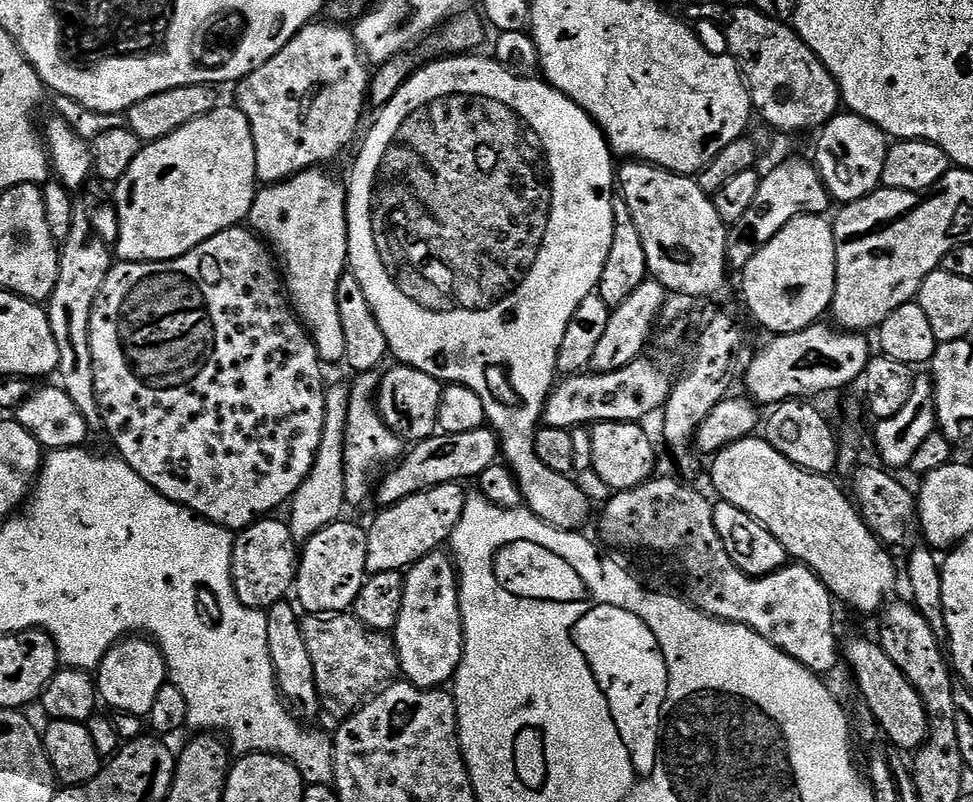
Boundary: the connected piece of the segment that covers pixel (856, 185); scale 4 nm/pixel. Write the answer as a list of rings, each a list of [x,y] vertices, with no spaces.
[[[837,114],[823,128],[819,129],[818,136],[820,136],[820,141],[816,144],[814,167],[823,178],[829,197],[833,201],[840,200],[841,205],[846,205],[858,198],[866,198],[871,192],[875,192],[877,188],[881,187],[880,179],[886,166],[886,154],[890,147],[890,140],[878,125],[872,124],[864,116]]]

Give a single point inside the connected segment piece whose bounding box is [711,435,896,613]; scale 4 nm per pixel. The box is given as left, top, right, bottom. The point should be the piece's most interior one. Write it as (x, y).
(812, 517)

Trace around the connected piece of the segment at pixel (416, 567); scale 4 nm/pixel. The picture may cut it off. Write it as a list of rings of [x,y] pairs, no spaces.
[[[447,551],[432,552],[407,569],[394,647],[403,679],[416,688],[436,690],[455,677],[464,653],[464,619],[460,613],[458,569]]]

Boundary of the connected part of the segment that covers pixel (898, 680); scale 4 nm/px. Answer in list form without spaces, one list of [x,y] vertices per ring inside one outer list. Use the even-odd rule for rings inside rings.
[[[852,640],[848,644],[848,664],[852,667],[852,672],[856,675],[856,684],[860,687],[860,692],[868,702],[871,717],[876,721],[879,731],[884,732],[900,748],[915,750],[920,747],[928,738],[928,711],[924,709],[924,702],[918,690],[914,690],[912,683],[890,662],[890,658],[881,650],[879,643],[868,640]]]

